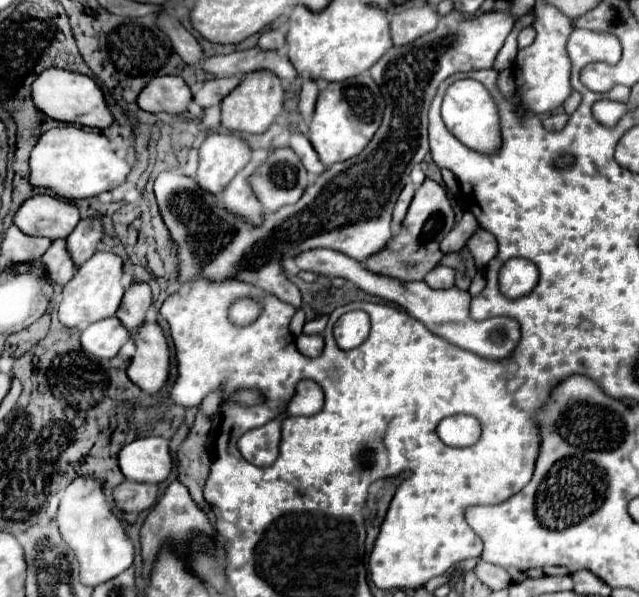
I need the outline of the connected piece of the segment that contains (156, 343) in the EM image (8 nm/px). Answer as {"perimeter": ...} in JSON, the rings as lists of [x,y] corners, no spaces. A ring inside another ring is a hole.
{"perimeter":[[[146,321],[136,333],[136,355],[130,361],[128,377],[150,395],[156,395],[168,379],[168,345],[162,327],[156,321]]]}

